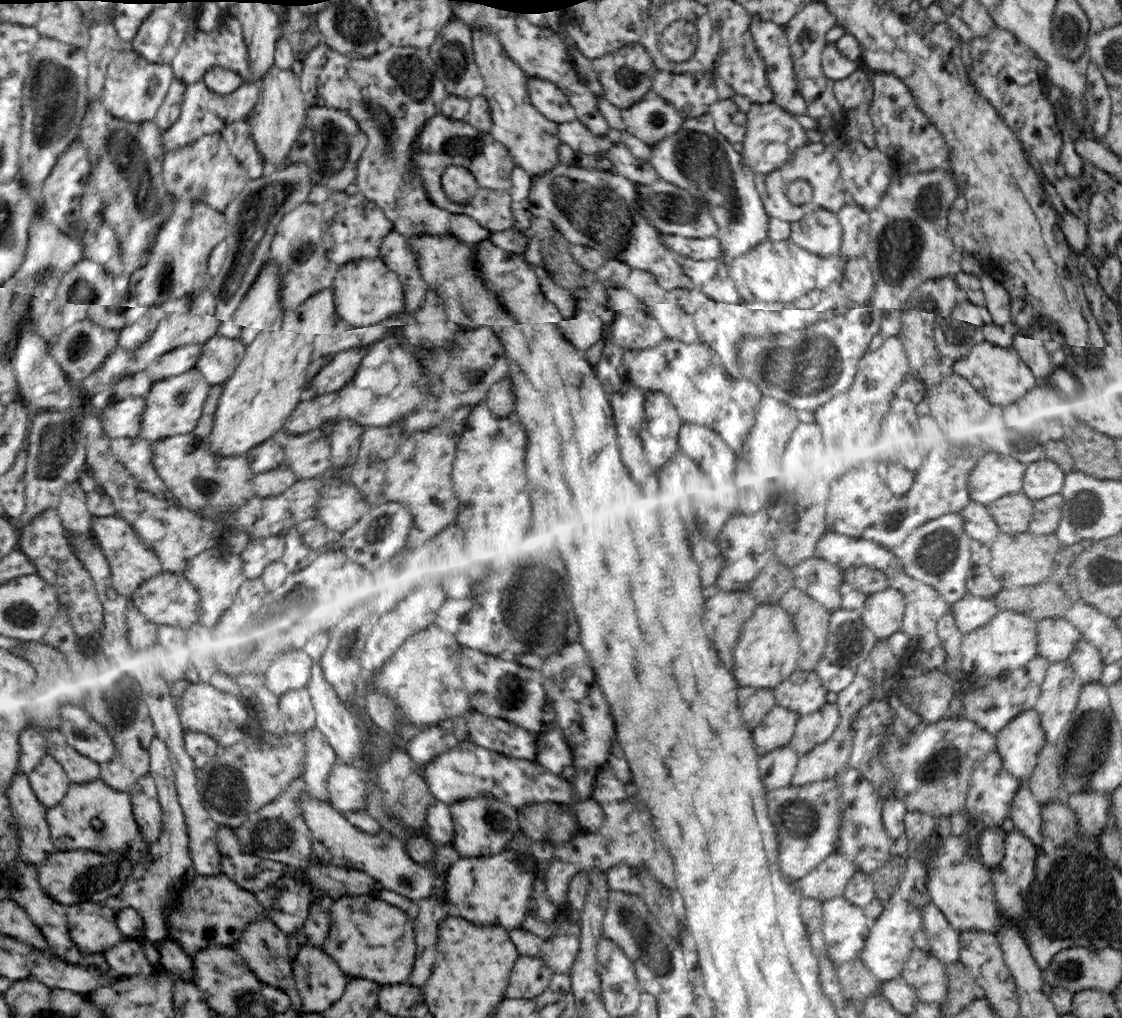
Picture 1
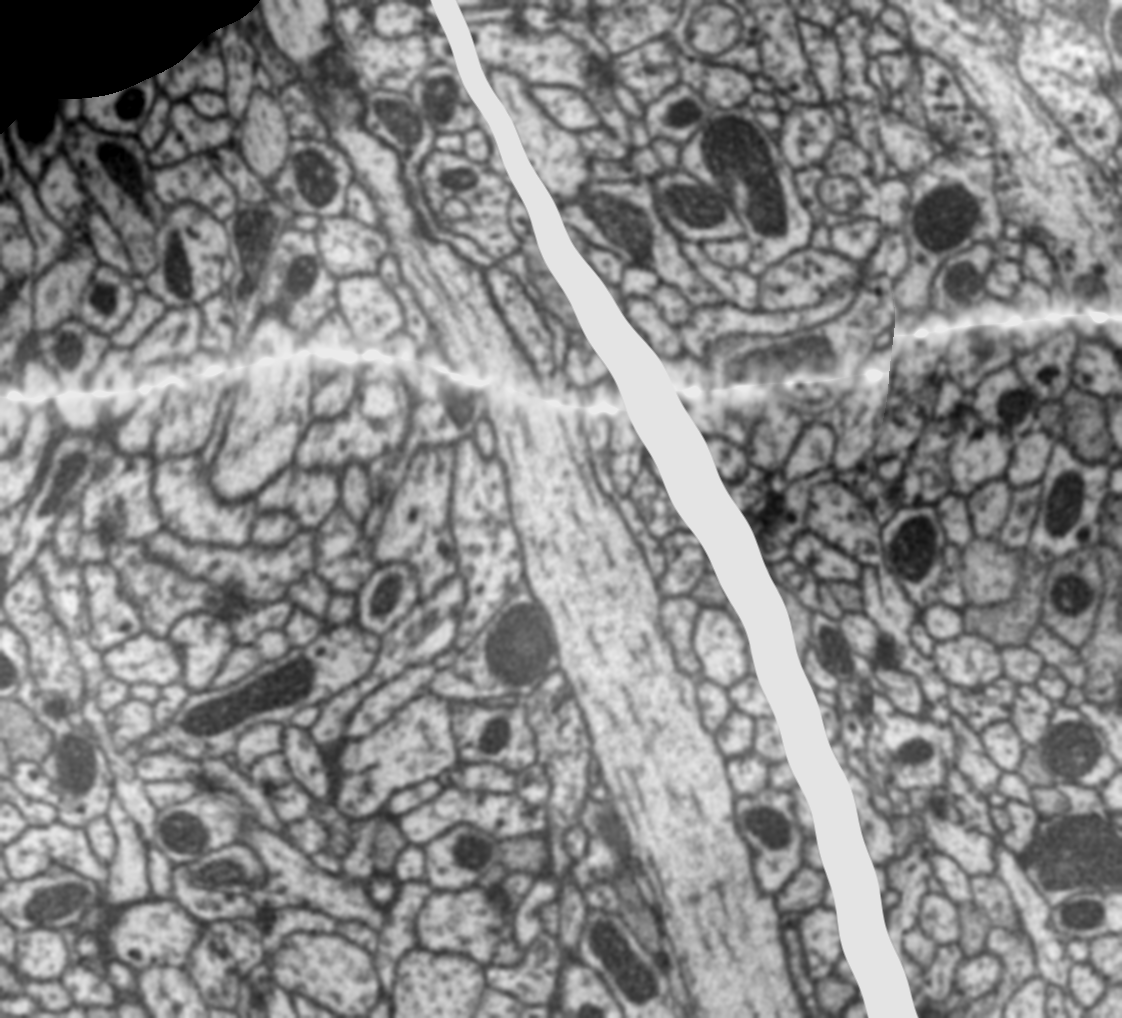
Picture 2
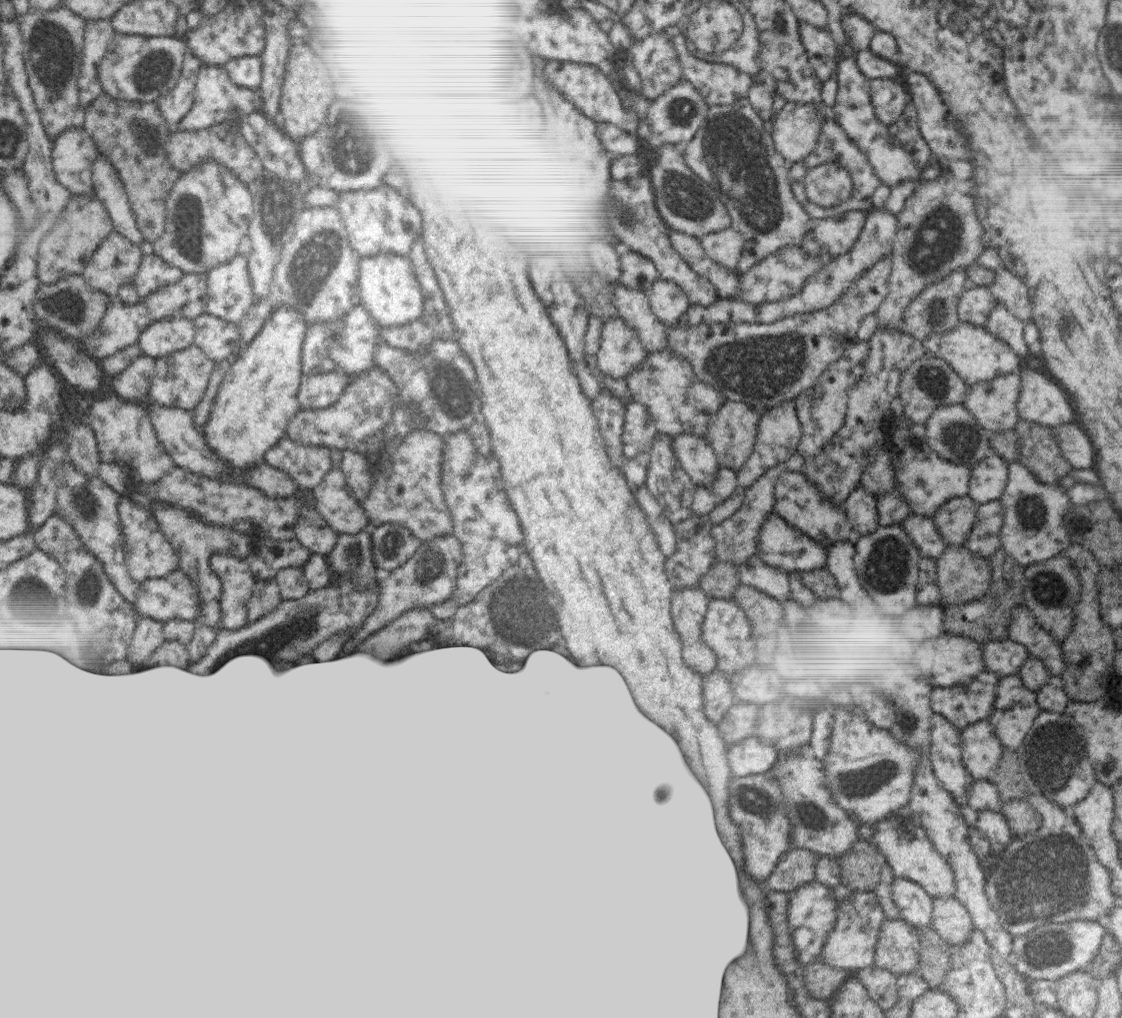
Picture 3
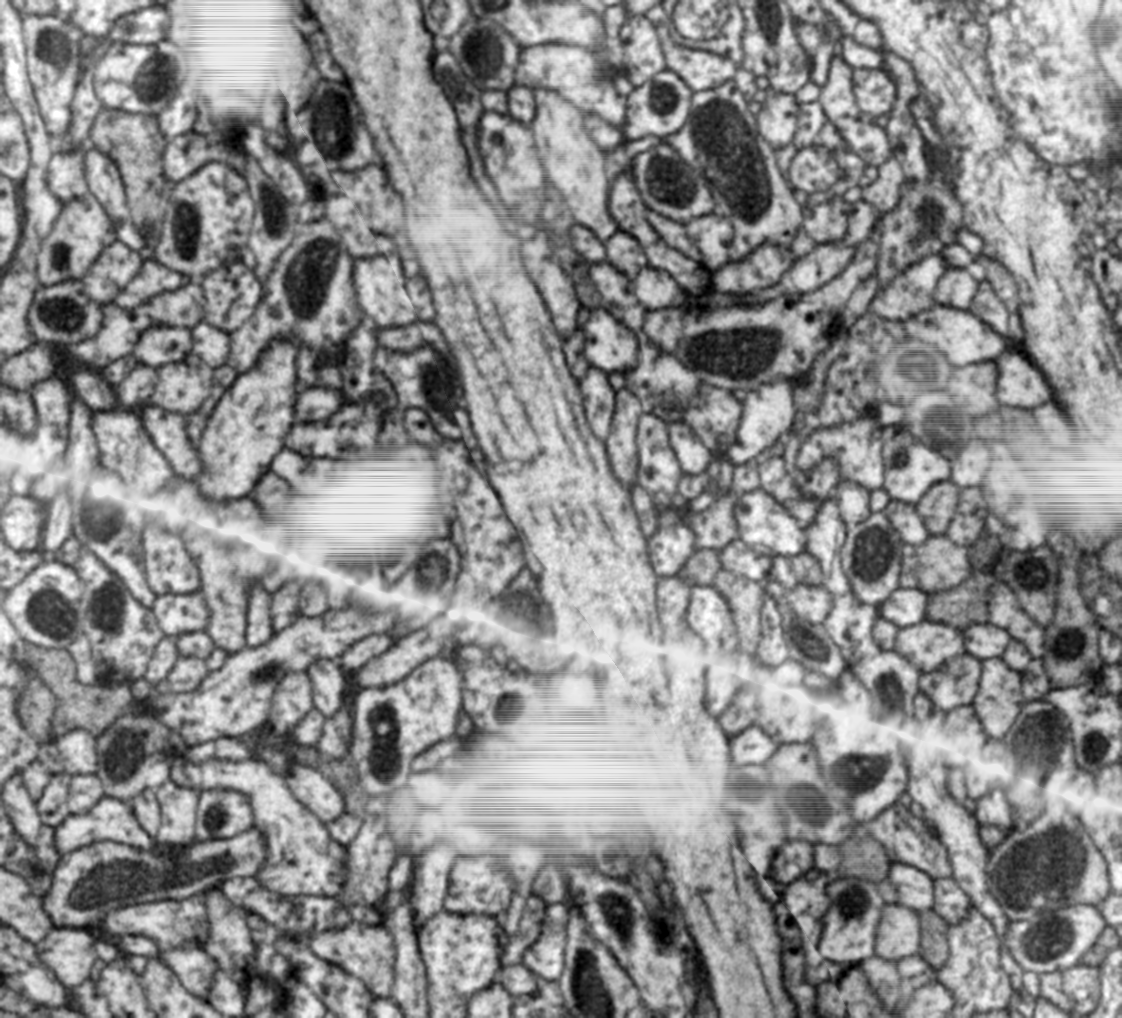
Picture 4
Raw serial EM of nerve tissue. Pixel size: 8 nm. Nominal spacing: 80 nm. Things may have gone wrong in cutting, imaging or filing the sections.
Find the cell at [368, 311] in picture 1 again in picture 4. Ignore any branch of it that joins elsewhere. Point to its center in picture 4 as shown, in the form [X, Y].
[387, 290]

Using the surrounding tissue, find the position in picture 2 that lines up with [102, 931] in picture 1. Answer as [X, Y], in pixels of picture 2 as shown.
[52, 955]

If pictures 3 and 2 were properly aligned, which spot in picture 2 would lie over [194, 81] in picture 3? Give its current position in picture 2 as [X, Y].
[169, 114]

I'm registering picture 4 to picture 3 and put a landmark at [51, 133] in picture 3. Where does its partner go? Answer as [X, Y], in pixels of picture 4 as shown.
[50, 142]

